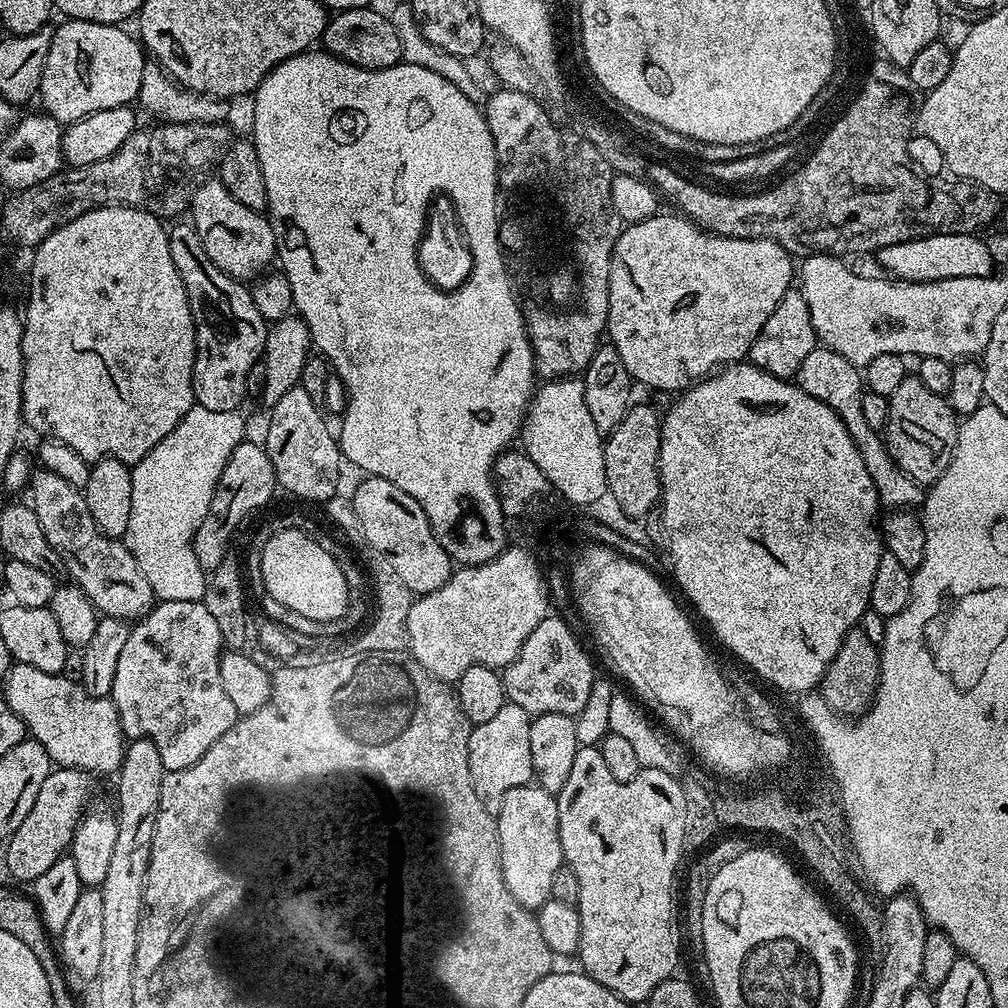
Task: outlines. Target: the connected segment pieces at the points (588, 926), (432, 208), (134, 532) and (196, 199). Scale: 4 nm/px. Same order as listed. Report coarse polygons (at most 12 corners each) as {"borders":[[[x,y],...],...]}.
{"borders":[[[579,747],[556,796],[579,967],[643,1005],[680,964],[679,779]],[[432,188],[412,244],[416,276],[460,296],[476,248],[460,204]],[[194,406],[131,465],[122,539],[157,601],[204,599],[192,543],[246,439]],[[219,178],[190,192],[190,223],[218,270],[241,282],[276,260],[267,215]]]}

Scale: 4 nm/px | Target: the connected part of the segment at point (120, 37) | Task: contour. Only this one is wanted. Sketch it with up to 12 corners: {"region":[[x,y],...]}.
{"region":[[114,24],[55,25],[38,100],[67,126],[139,97],[146,52]]}

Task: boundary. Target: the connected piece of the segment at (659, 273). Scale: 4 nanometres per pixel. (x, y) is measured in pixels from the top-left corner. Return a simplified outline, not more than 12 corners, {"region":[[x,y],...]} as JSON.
{"region":[[621,231],[607,339],[679,394],[743,361],[794,284],[776,240]]}

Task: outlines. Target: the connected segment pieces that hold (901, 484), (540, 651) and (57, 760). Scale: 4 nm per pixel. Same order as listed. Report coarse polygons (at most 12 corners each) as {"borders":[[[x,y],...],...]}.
{"borders":[[[817,346],[794,382],[844,419],[888,510],[916,510],[925,489],[894,462],[862,411],[861,369]],[[545,616],[503,669],[507,703],[578,717],[598,679]],[[17,663],[2,694],[53,765],[115,773],[109,697]]]}

